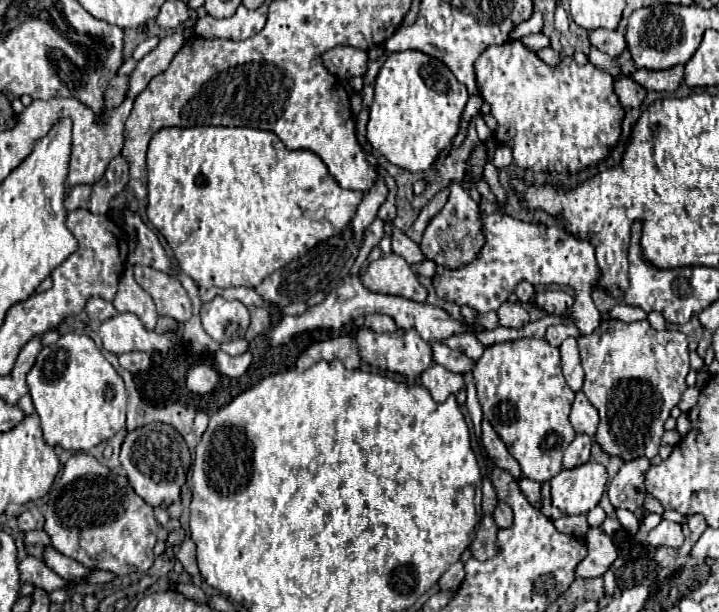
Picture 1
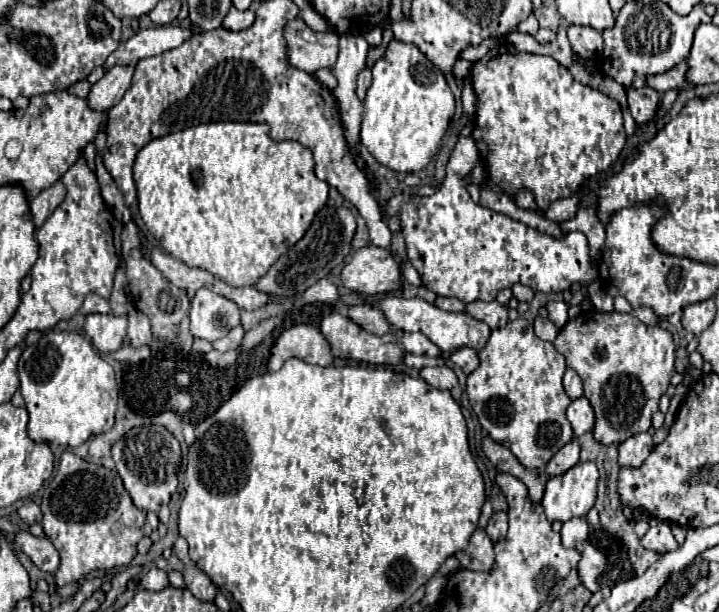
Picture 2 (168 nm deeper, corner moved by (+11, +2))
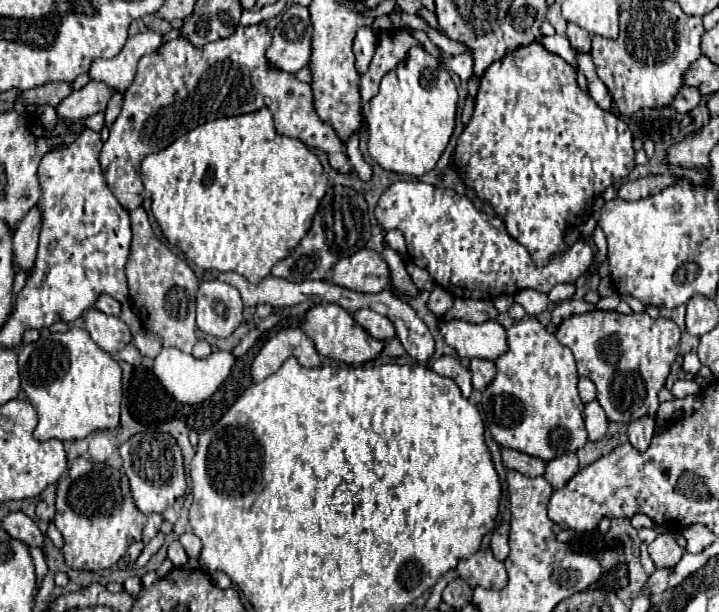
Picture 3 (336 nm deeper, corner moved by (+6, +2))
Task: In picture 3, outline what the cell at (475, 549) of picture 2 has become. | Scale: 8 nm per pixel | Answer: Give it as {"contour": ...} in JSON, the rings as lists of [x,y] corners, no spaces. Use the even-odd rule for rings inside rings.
{"contour":[[[479,549],[467,559],[461,559],[457,565],[457,573],[471,587],[487,587],[487,589],[503,589],[507,585],[507,571],[501,561],[497,561],[491,549]]]}

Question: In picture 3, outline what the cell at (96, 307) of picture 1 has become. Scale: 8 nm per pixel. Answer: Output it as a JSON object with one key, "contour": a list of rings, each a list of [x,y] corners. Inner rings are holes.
{"contour":[[[99,295],[97,303],[95,303],[95,309],[103,311],[105,315],[119,315],[121,305],[113,297],[109,297],[109,295]]]}

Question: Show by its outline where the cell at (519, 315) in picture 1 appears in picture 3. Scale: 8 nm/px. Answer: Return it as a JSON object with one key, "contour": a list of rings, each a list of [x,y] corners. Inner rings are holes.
{"contour":[[[457,299],[455,305],[445,313],[447,319],[463,319],[469,323],[485,323],[497,321],[499,311],[493,301],[487,299]]]}

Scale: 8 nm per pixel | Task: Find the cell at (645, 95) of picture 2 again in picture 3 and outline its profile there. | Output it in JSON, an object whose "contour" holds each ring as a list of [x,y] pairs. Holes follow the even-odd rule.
{"contour":[[[681,87],[679,93],[677,93],[677,97],[671,101],[669,107],[675,109],[677,113],[687,113],[687,111],[691,111],[691,109],[697,107],[699,99],[701,99],[701,95],[699,95],[697,89],[693,89],[693,87]]]}

